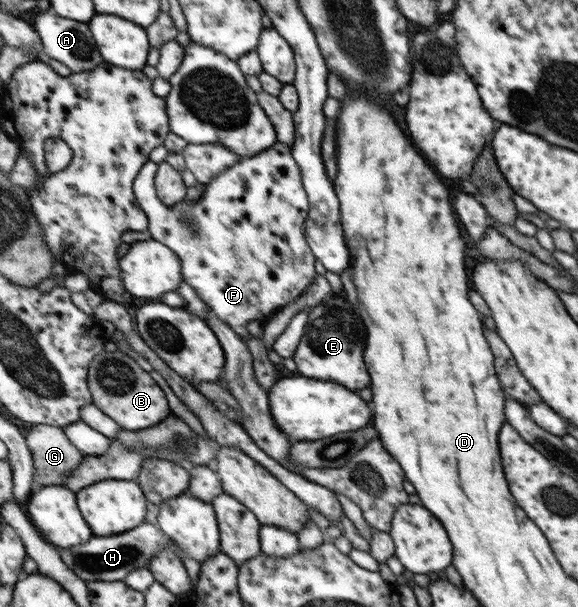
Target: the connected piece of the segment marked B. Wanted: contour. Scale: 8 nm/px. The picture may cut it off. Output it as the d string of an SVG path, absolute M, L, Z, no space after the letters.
M117 351L100 352L89 367L87 381L92 389L93 405L110 419L118 423L122 430L135 432L156 426L171 414L170 405L164 391L152 379L133 356Z

